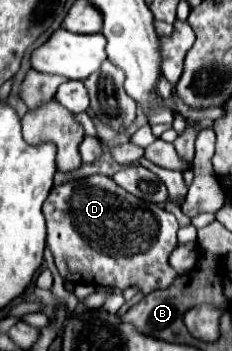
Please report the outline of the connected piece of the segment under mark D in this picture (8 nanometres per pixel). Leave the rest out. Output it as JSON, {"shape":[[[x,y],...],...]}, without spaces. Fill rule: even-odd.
{"shape":[[[91,175],[87,179],[69,181],[59,187],[53,187],[45,205],[43,205],[45,221],[47,221],[47,245],[55,257],[55,265],[65,281],[73,283],[95,283],[113,289],[129,289],[135,287],[143,295],[169,287],[177,279],[177,271],[169,265],[169,253],[177,247],[177,219],[173,213],[137,199],[123,191],[113,179],[105,175]]]}

